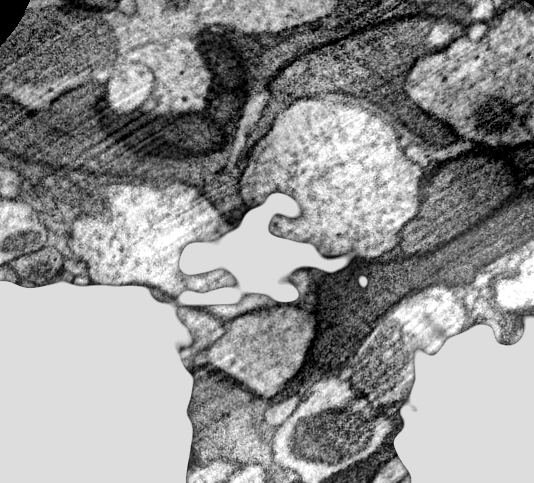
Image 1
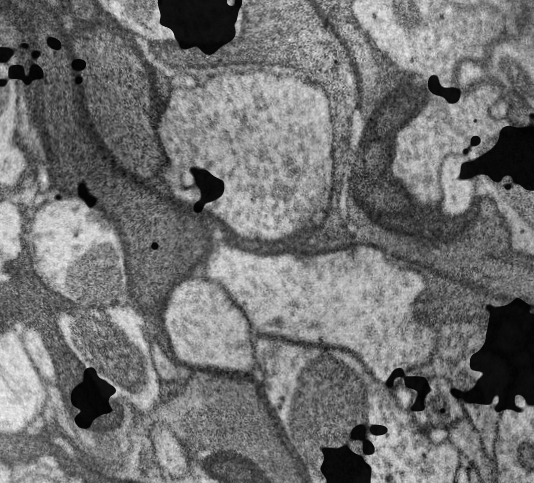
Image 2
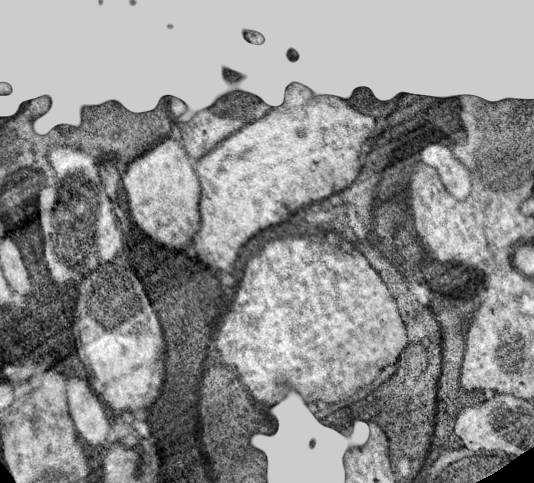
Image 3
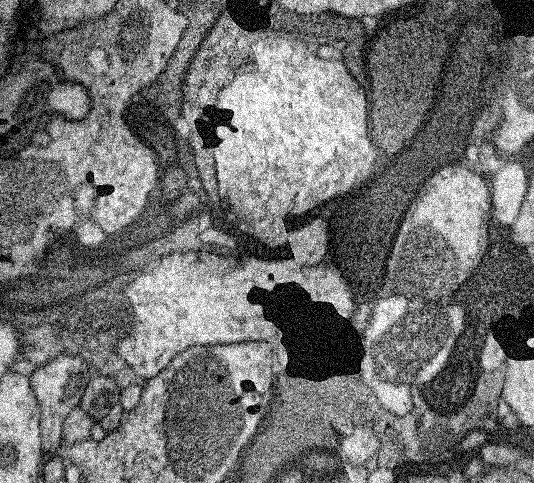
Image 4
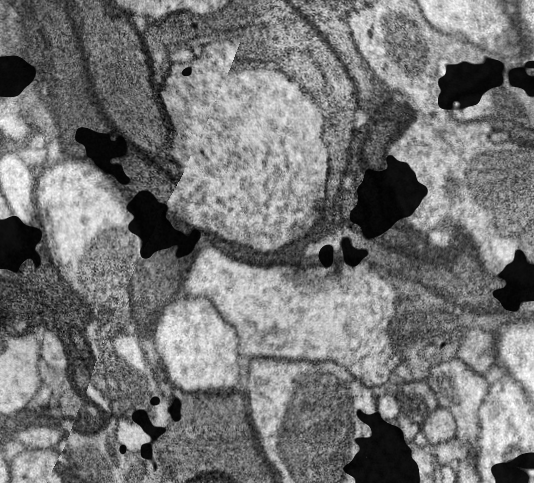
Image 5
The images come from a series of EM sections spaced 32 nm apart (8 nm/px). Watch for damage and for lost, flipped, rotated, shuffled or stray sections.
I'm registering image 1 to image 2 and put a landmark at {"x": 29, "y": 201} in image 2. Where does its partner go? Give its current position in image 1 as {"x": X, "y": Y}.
{"x": 478, "y": 310}

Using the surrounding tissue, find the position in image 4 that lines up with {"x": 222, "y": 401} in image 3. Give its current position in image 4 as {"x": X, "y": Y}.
{"x": 394, "y": 119}

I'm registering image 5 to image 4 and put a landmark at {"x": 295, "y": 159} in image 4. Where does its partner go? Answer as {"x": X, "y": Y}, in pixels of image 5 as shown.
{"x": 248, "y": 192}

